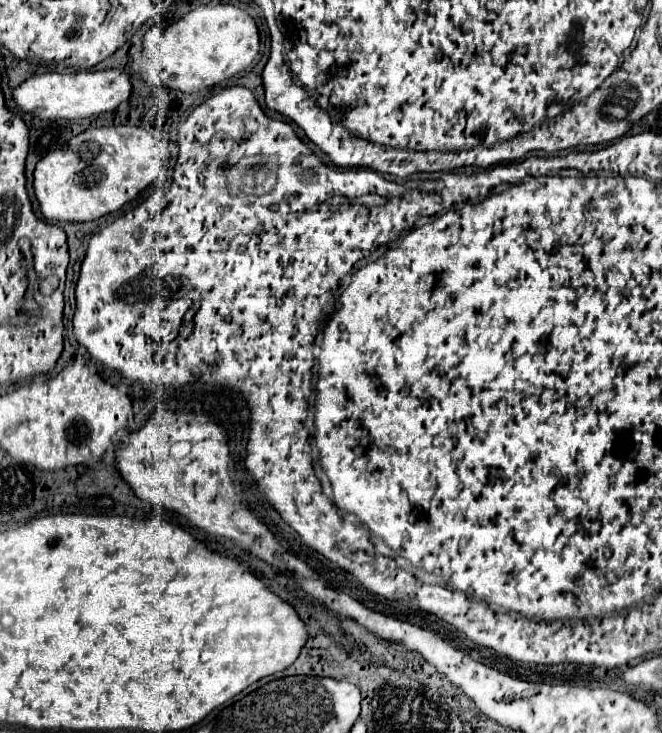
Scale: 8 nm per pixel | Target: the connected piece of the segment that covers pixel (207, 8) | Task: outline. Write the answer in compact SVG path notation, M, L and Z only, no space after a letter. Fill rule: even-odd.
M205 4L167 26L157 44L149 32L143 46L147 60L159 68L161 82L167 88L197 92L243 72L259 52L259 32L245 10L229 4Z

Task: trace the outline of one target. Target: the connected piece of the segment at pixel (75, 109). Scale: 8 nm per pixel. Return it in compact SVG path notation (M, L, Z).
M115 68L95 70L95 72L75 72L75 74L47 72L47 74L31 76L21 86L17 86L13 98L23 112L35 112L39 118L77 120L77 118L89 118L101 112L115 110L121 102L129 100L131 90L133 86L129 74Z

